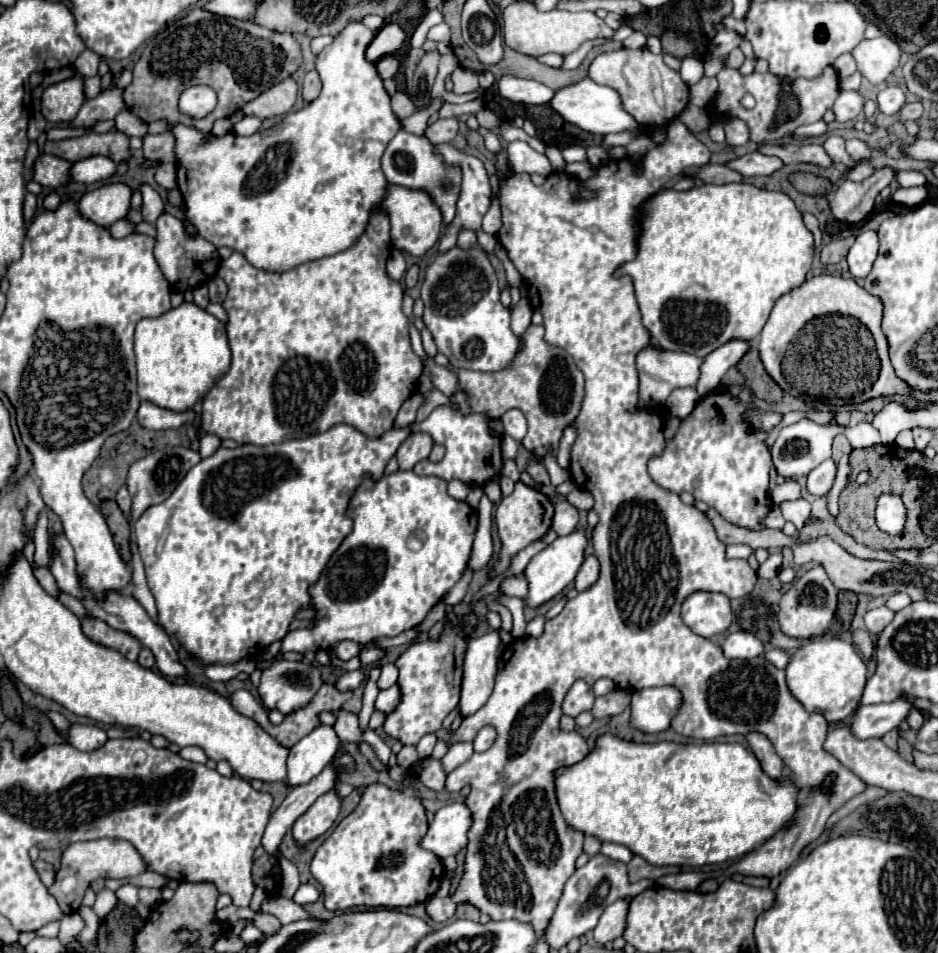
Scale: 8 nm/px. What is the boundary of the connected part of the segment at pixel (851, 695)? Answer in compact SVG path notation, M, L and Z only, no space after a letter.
M838 637L806 641L790 655L790 663L784 671L792 695L804 705L806 711L822 713L828 723L838 723L850 717L860 705L866 685L866 663L850 641Z

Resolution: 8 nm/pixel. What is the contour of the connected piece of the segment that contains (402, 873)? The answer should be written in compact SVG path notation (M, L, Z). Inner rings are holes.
M382 783L368 785L358 807L340 821L310 863L312 877L322 885L326 909L344 911L360 905L392 909L424 903L440 885L440 877L434 881L434 871L444 871L442 861L420 847L424 831L428 831L426 809L414 785L400 791ZM388 855L402 855L404 861L400 867L378 867Z

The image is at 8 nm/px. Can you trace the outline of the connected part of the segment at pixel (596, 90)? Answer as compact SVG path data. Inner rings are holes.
M584 79L576 85L564 87L560 91L556 91L554 99L550 101L550 105L572 125L588 131L588 133L596 133L596 135L608 135L608 133L620 133L620 131L632 131L634 137L642 137L648 135L648 129L640 123L636 123L636 119L632 115L628 115L628 111L624 111L622 107L622 99L620 93L612 87L606 85L598 85L592 79Z

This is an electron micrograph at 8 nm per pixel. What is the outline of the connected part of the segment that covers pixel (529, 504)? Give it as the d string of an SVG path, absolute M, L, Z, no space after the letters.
M516 483L516 489L512 495L504 497L496 509L496 525L498 525L498 535L500 535L500 541L502 541L502 551L500 551L500 561L496 561L492 565L492 577L498 577L502 575L508 565L510 565L510 559L520 551L524 549L526 545L530 545L532 541L540 539L548 529L550 529L550 523L552 523L552 515L554 515L554 507L552 503L546 499L546 495L542 495L540 491L536 489L530 489L526 487L524 483Z

